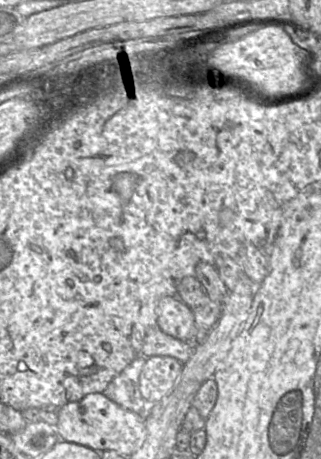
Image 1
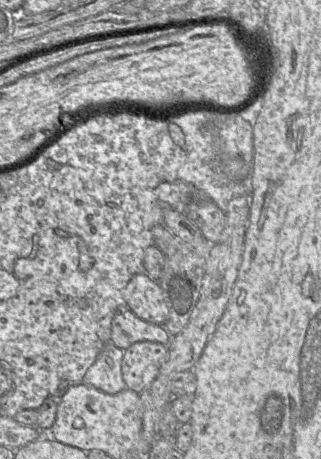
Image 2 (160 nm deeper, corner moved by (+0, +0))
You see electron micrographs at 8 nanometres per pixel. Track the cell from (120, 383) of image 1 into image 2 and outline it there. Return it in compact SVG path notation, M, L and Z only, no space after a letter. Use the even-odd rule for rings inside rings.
M106 344L94 363L86 371L83 383L107 394L116 394L127 388L122 377L122 359L124 350Z

